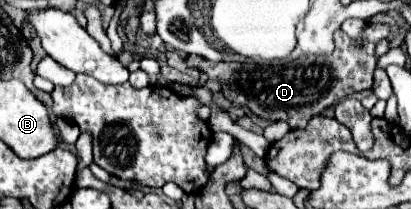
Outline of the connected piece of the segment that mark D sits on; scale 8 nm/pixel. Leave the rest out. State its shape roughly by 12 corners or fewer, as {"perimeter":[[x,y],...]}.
{"perimeter":[[336,31],[326,57],[186,65],[236,105],[290,127],[374,85],[376,45]]}

